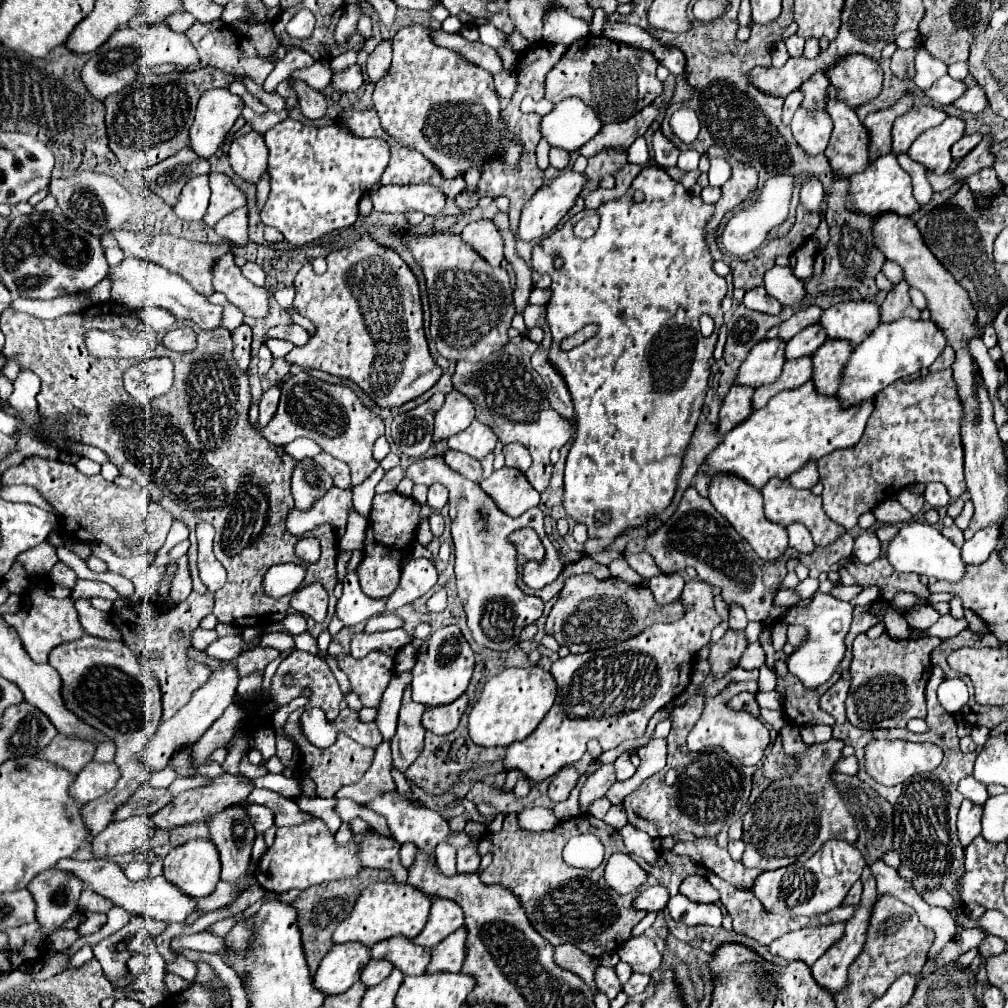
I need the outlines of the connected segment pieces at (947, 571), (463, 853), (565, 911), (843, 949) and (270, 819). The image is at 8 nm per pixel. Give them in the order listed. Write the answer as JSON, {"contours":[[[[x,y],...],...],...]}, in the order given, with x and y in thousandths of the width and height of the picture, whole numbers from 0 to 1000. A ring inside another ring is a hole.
{"contours":[[[[899,518],[893,522],[891,530],[883,536],[879,554],[889,567],[907,567],[913,571],[927,571],[929,575],[948,577],[956,571],[956,558],[952,554],[952,544],[948,544],[940,534],[937,534],[927,522],[917,518]]],[[[469,839],[455,841],[452,845],[452,862],[456,867],[472,865],[476,857],[476,849]]],[[[504,808],[500,812],[500,819],[496,825],[486,825],[476,833],[476,849],[488,847],[486,859],[476,867],[478,877],[496,877],[504,881],[516,893],[528,921],[536,925],[546,937],[571,937],[579,946],[587,950],[595,950],[601,944],[611,944],[617,935],[627,929],[627,921],[639,911],[639,905],[627,903],[627,893],[635,884],[653,877],[663,881],[665,889],[673,887],[673,881],[679,871],[692,867],[692,857],[685,851],[671,849],[667,845],[655,845],[651,859],[645,859],[638,851],[626,848],[619,839],[615,827],[607,823],[597,813],[581,810],[571,810],[567,813],[556,815],[546,825],[522,825],[516,823],[512,808]],[[571,827],[589,827],[597,833],[600,841],[599,857],[587,865],[567,861],[558,853],[560,837]],[[482,833],[482,835],[478,835]],[[616,845],[625,848],[634,858],[643,865],[642,874],[625,887],[613,887],[603,880],[599,872],[599,863],[607,847]],[[655,869],[655,873],[651,873]]],[[[859,859],[857,865],[855,865],[855,877],[857,877],[857,885],[855,885],[855,893],[853,893],[853,899],[851,903],[847,905],[845,911],[839,913],[839,923],[837,923],[837,929],[833,931],[833,935],[825,937],[806,958],[806,970],[810,972],[810,976],[813,976],[815,980],[819,980],[823,986],[829,986],[829,984],[835,984],[839,978],[841,978],[841,960],[843,956],[853,948],[855,940],[857,940],[857,935],[859,935],[859,923],[861,923],[861,913],[865,909],[865,903],[867,903],[867,897],[871,893],[871,885],[869,885],[869,873],[863,865],[863,861]]],[[[242,796],[242,800],[246,802],[246,810],[248,810],[254,825],[264,825],[268,819],[272,819],[272,808],[270,808],[268,802],[254,800],[254,798],[248,798],[248,796]]]]}

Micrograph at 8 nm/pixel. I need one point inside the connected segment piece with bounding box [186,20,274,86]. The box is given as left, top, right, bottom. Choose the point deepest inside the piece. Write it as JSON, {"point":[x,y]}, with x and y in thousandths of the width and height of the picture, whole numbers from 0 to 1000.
{"point":[214,45]}

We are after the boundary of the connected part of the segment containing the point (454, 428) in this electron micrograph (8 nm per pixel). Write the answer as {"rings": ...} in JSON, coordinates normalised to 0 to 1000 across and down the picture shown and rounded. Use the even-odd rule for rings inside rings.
{"rings":[[[448,387],[442,393],[440,403],[433,409],[433,423],[431,423],[429,440],[435,440],[437,437],[444,437],[446,433],[462,427],[468,417],[470,417],[468,399],[462,393],[458,393],[456,389]]]}

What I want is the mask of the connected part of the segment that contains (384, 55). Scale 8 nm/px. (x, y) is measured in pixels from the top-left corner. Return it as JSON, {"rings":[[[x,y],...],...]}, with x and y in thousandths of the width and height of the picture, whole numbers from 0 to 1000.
{"rings":[[[377,42],[373,46],[373,50],[365,56],[365,62],[363,62],[365,81],[373,83],[385,71],[387,62],[389,62],[389,44],[387,42]]]}

